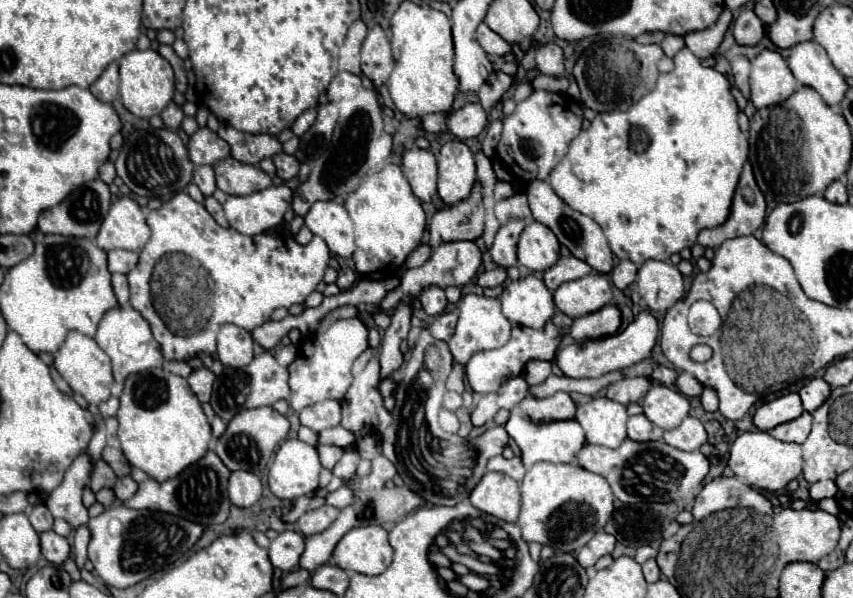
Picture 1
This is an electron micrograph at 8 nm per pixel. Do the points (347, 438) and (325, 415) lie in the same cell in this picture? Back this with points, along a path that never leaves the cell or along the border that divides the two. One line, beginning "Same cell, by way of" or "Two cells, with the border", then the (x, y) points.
Two cells, with the border (319, 432), (323, 431), (324, 429), (336, 427), (336, 425), (341, 424)

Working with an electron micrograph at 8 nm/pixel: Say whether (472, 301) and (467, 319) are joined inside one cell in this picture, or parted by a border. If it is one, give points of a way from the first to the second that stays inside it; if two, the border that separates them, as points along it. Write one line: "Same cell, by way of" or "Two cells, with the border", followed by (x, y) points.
Same cell, by way of (468, 310)

